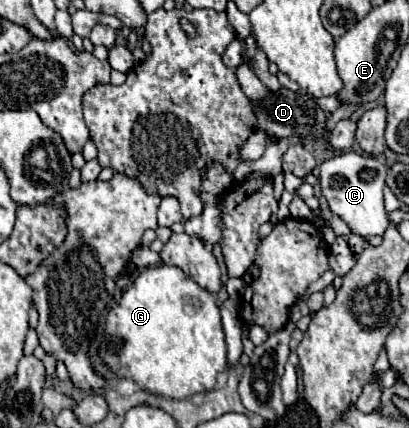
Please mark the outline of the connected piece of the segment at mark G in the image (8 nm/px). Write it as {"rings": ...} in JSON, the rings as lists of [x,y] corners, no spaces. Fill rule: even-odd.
{"rings":[[[160,264],[146,268],[122,294],[120,302],[108,310],[98,356],[118,378],[128,378],[152,394],[180,400],[198,392],[208,392],[216,386],[218,372],[226,370],[226,342],[216,300],[176,266]]]}

